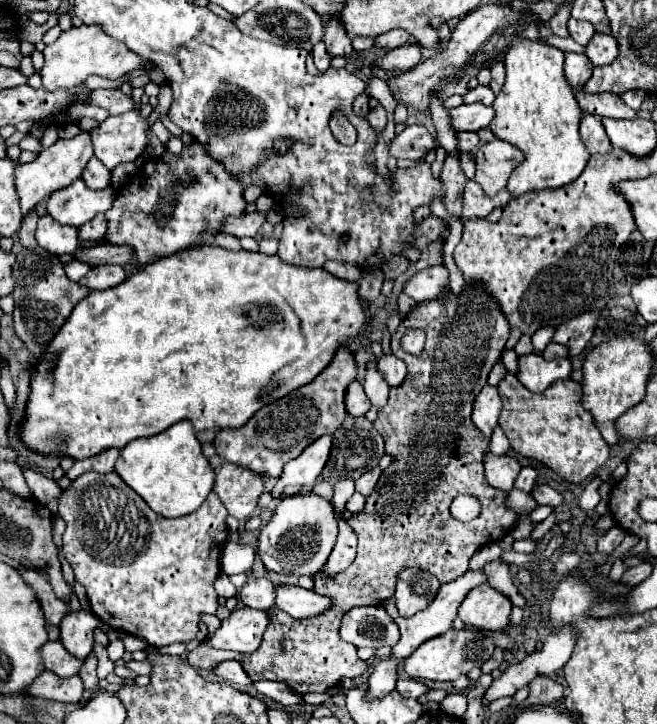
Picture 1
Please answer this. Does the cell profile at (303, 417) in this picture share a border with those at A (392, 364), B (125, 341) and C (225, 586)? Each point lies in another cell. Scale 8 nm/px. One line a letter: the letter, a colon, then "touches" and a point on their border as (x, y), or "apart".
A: apart
B: touches (286, 394)
C: apart

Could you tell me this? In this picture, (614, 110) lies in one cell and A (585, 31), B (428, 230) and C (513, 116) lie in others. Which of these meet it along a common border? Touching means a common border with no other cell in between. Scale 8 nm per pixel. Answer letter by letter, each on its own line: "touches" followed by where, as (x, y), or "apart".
A: apart
B: apart
C: touches (577, 102)

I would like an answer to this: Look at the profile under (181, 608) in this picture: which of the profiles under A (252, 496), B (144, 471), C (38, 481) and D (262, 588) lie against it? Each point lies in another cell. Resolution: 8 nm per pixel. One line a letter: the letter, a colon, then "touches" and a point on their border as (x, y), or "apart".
A: touches (221, 501)
B: touches (150, 506)
C: touches (58, 501)
D: apart

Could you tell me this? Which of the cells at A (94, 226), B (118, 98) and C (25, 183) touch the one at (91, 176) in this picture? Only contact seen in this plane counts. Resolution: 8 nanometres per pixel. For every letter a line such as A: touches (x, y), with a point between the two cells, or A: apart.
A: apart
B: apart
C: touches (85, 166)

